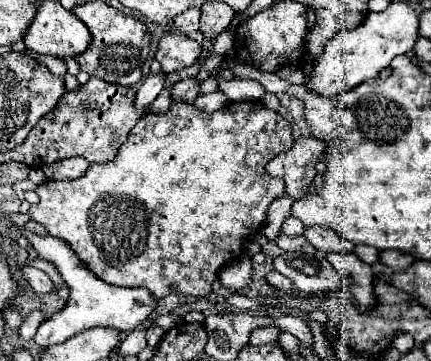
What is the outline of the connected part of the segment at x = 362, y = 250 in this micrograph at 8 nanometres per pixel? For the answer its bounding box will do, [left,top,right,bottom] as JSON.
[354,244,378,264]

